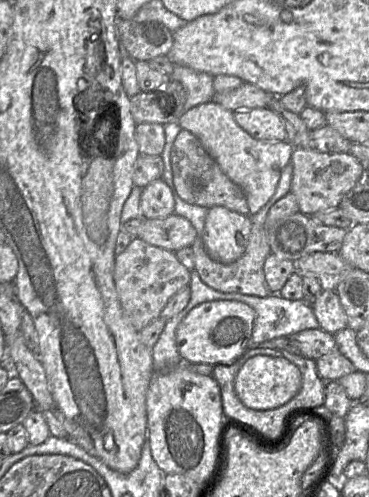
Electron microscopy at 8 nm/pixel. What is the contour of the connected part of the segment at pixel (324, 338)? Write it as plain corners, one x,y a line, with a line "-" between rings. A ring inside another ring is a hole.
306,329
290,335
293,351
302,356
317,360
331,351
339,351
334,335
322,329

